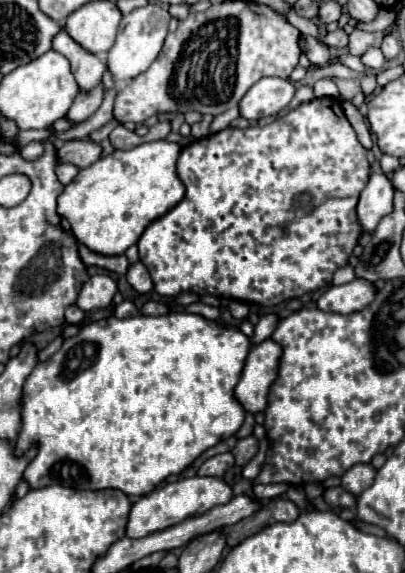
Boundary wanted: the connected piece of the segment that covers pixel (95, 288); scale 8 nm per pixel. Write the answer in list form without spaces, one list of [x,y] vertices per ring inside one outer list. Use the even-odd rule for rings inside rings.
[[[96,274],[82,286],[76,306],[82,308],[84,312],[100,310],[110,306],[114,294],[116,294],[116,282],[108,274]]]

